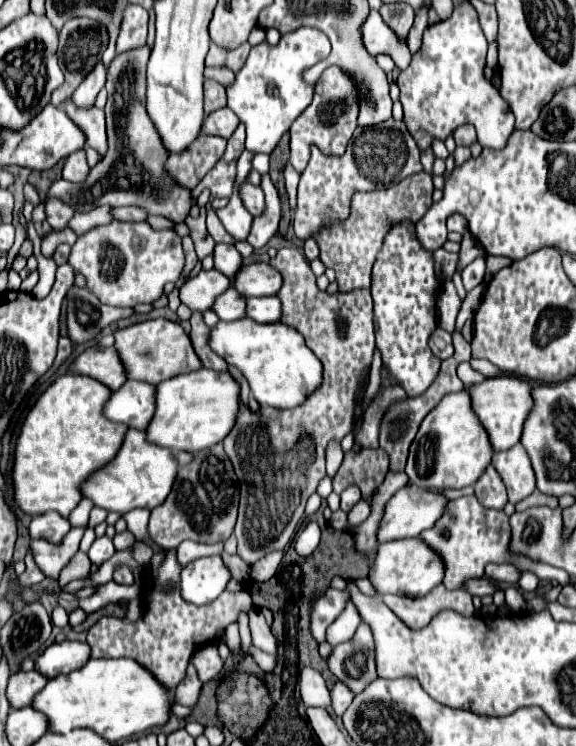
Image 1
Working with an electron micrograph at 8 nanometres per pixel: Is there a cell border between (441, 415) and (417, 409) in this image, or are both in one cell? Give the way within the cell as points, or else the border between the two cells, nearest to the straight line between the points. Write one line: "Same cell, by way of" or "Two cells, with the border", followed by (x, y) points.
Two cells, with the border (409, 448), (418, 433), (422, 420), (430, 413), (430, 410), (433, 410), (442, 401), (442, 398), (446, 397), (446, 394), (459, 392), (463, 388)

